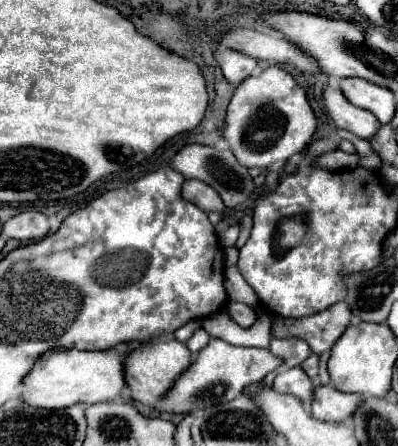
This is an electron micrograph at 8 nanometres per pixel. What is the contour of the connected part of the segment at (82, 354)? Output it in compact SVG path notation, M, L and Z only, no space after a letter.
M52 349L40 355L22 379L22 399L30 407L62 409L74 403L100 403L120 397L126 381L122 375L122 349L110 351L80 351L80 349Z

